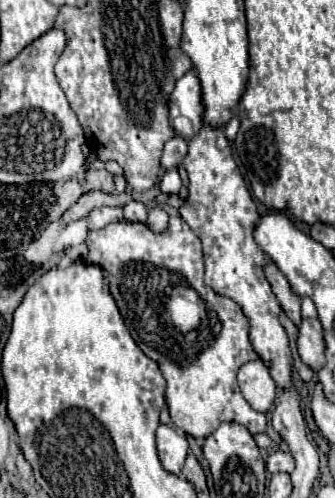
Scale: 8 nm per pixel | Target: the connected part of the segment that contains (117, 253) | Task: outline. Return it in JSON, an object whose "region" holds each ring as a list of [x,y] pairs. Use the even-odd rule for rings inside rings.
{"region":[[[171,216],[169,228],[163,234],[153,234],[143,222],[113,222],[103,230],[91,230],[87,246],[87,262],[105,270],[109,290],[133,340],[145,356],[159,364],[163,378],[167,380],[165,402],[173,424],[193,438],[207,438],[221,422],[233,420],[243,424],[251,434],[263,434],[267,428],[265,414],[255,412],[249,406],[235,380],[237,370],[245,362],[259,358],[249,344],[249,322],[231,298],[213,292],[203,282],[201,242],[183,218]],[[179,280],[197,290],[209,308],[205,308],[197,332],[181,334],[163,318],[165,302]]]}

